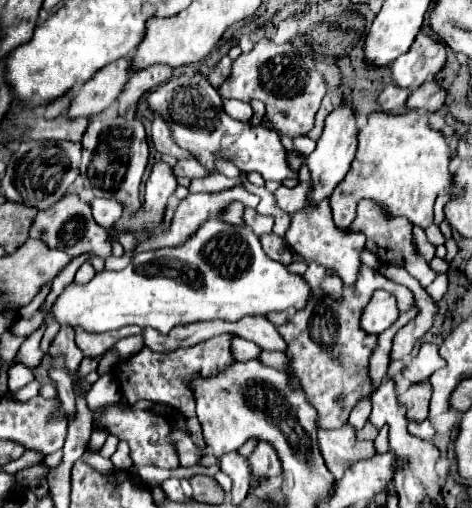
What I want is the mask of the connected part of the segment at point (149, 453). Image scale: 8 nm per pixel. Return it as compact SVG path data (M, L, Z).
M112 404L108 406L108 410L104 412L102 420L98 424L94 424L94 430L98 430L100 426L106 426L110 434L114 434L118 440L126 440L130 444L130 458L134 464L142 466L142 464L154 464L158 468L178 468L178 456L174 446L168 442L168 434L170 434L170 422L154 412L148 410L122 410L120 404Z

